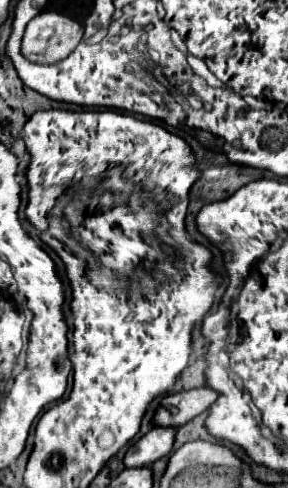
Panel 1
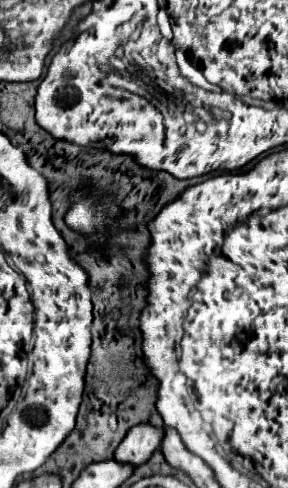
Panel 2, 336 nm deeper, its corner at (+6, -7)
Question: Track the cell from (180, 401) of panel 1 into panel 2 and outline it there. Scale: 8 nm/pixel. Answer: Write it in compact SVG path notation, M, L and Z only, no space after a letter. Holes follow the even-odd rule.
M150 424L134 426L116 448L114 460L118 460L120 464L130 464L130 466L140 466L148 462L152 452L160 446L162 434L164 434L162 428L154 428Z

